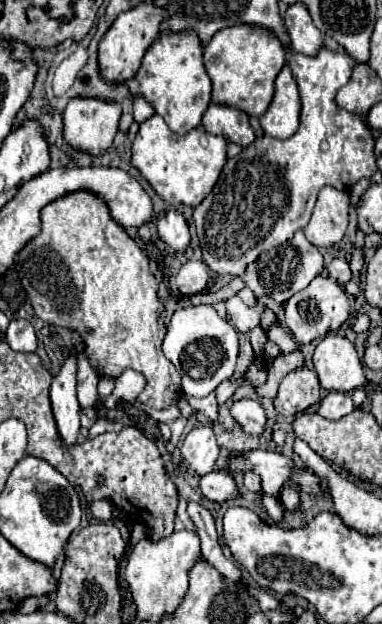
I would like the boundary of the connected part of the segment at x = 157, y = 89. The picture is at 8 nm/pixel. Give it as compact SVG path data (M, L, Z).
M162 27L158 39L144 53L138 73L124 85L132 97L142 95L174 133L186 135L202 123L202 115L212 99L212 81L204 67L202 39L194 29L170 31L168 27Z

